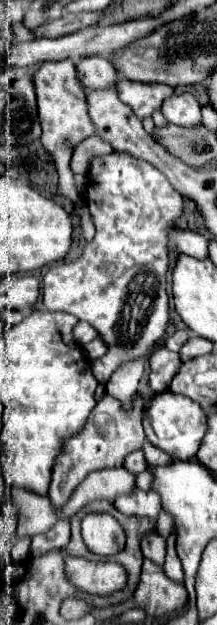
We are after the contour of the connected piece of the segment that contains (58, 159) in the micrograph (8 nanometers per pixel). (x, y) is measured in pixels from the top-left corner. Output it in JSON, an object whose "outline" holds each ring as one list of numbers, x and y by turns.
{"outline":[[61,60,61,62,43,62,41,68,33,74,35,76,35,90,37,90,37,106,39,106,39,120,41,120,41,144,51,154,55,168,59,172,59,192,69,198,73,204,77,202,77,188,75,188,75,176,69,168,73,146,77,146,87,136,95,134,95,124,89,118,87,110,87,96,85,88,77,78,77,68,73,60]]}

